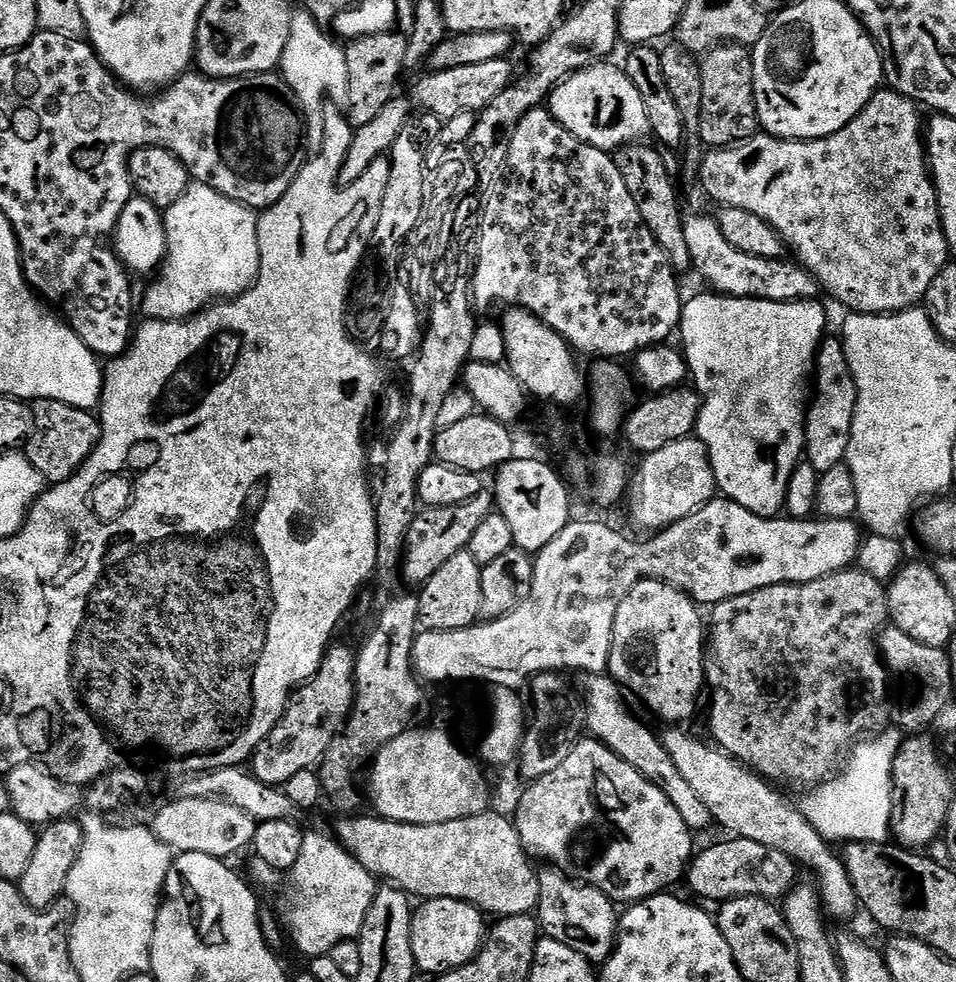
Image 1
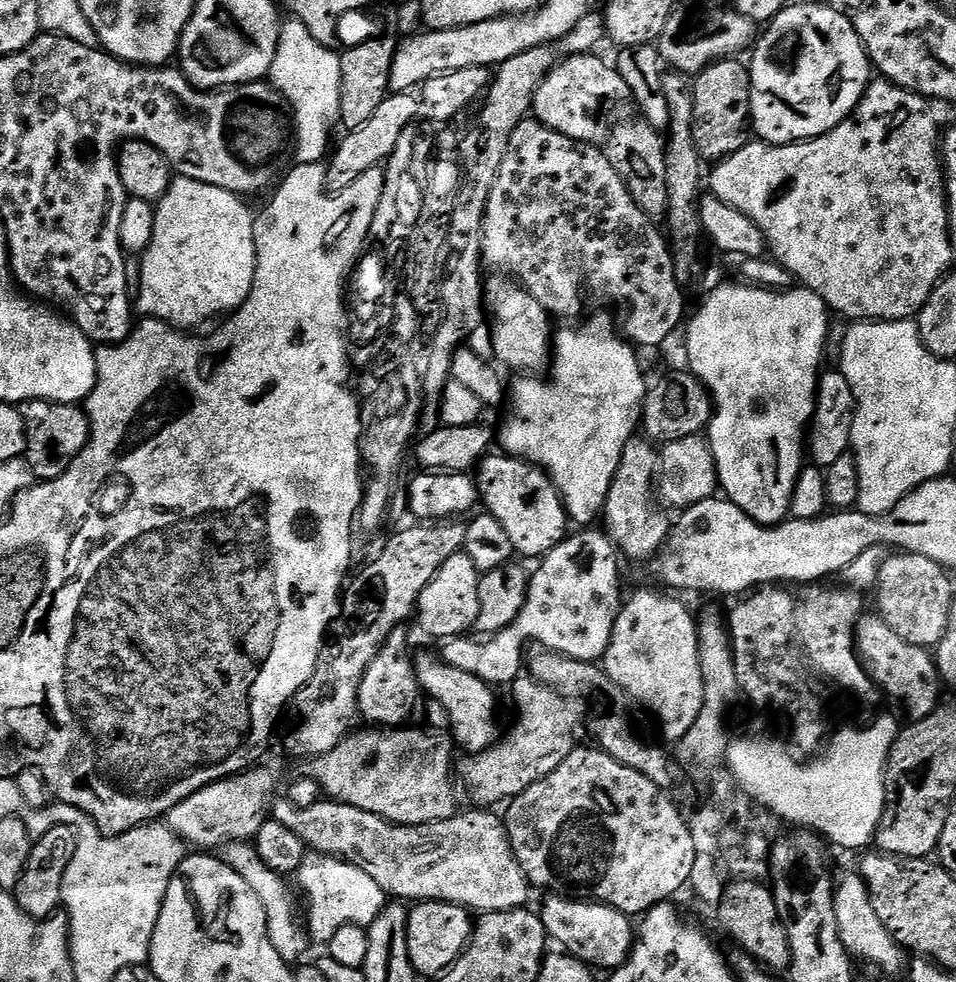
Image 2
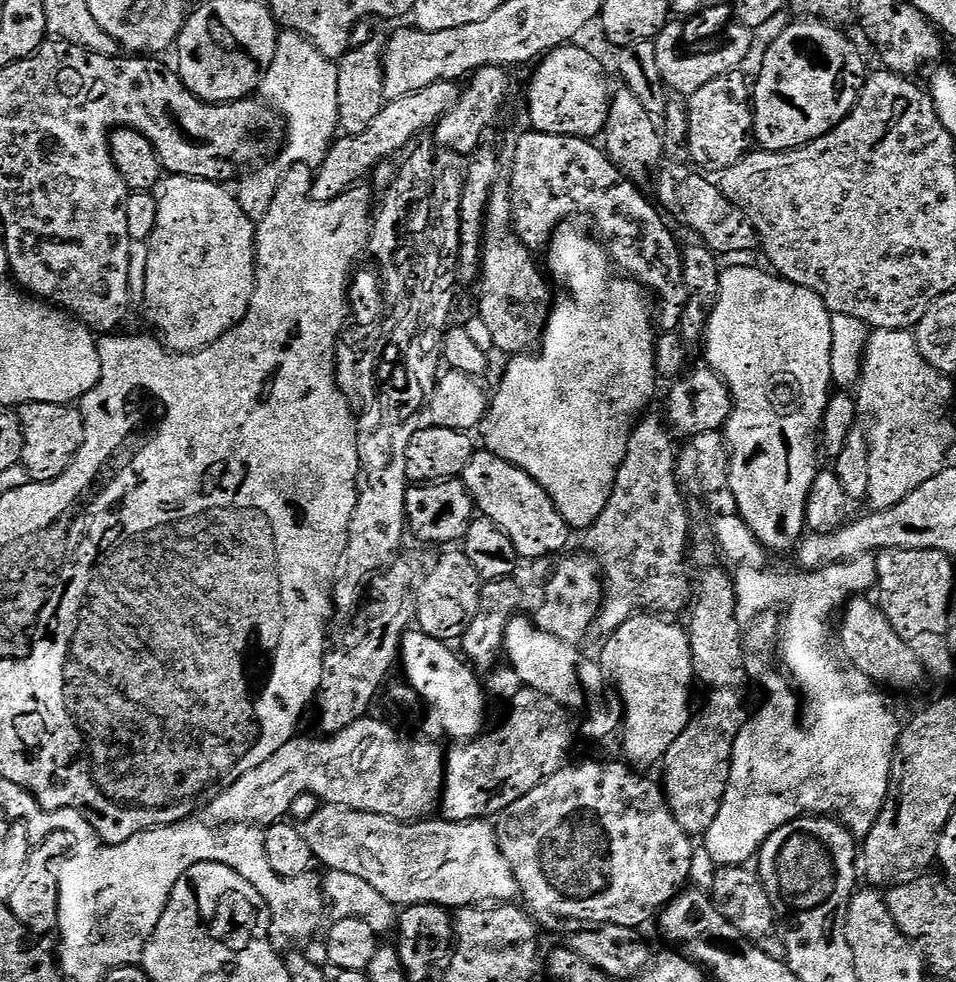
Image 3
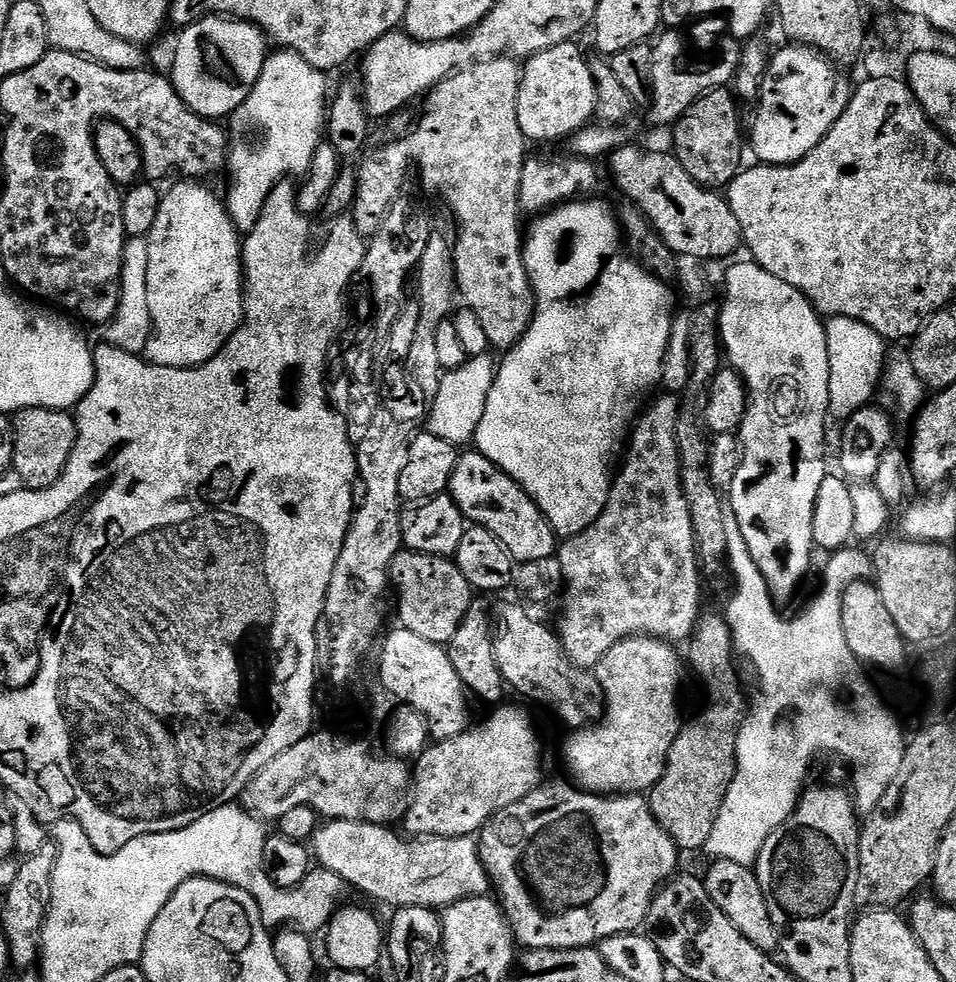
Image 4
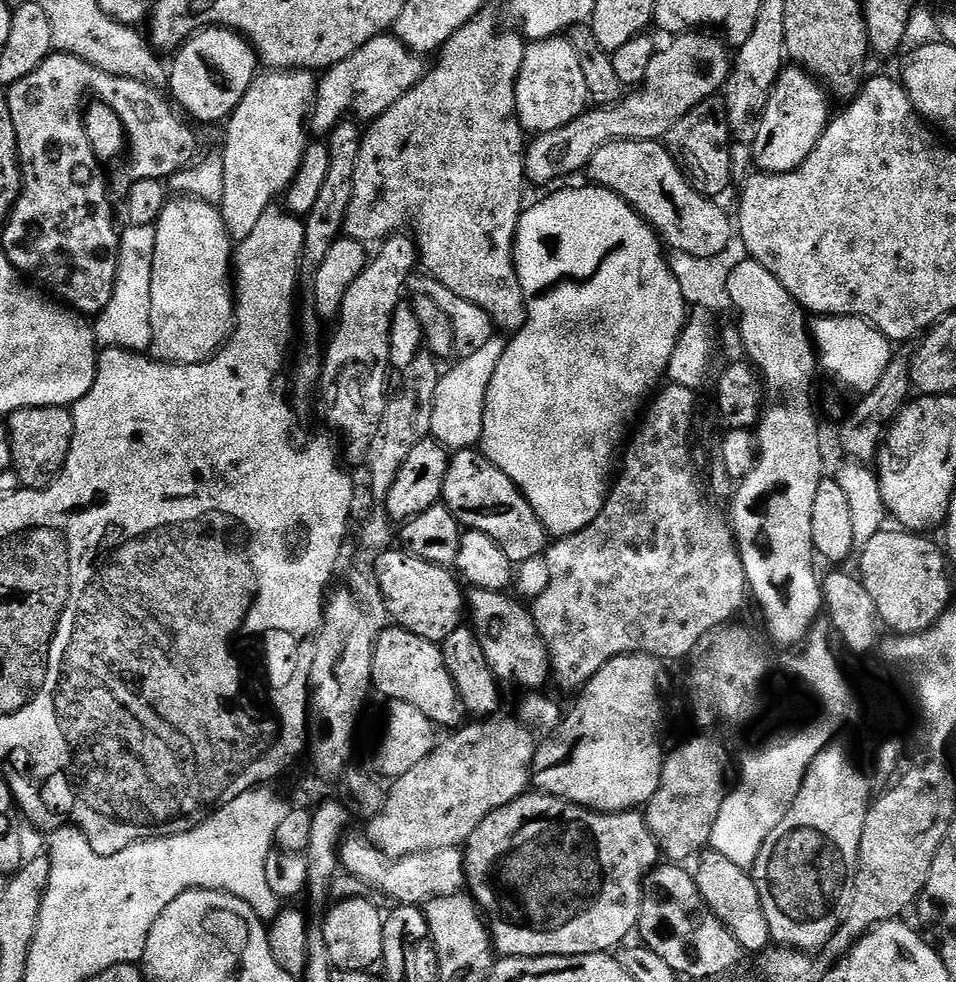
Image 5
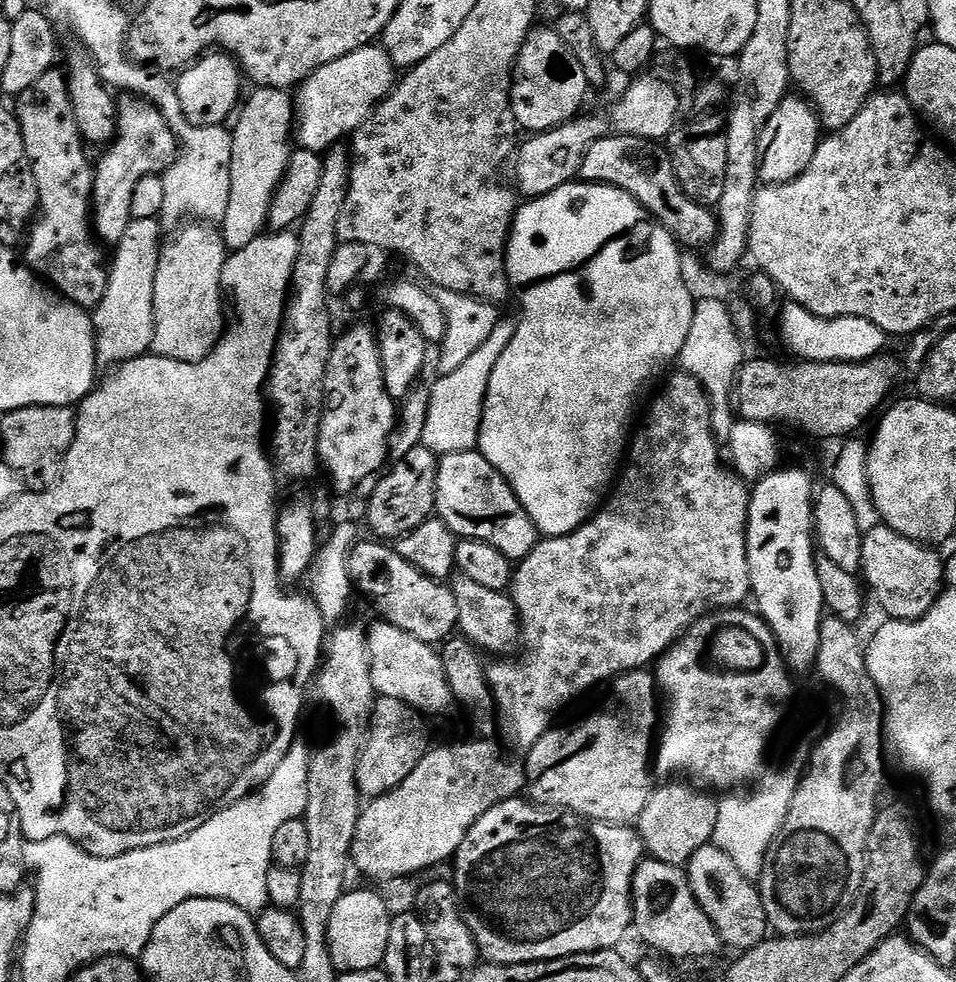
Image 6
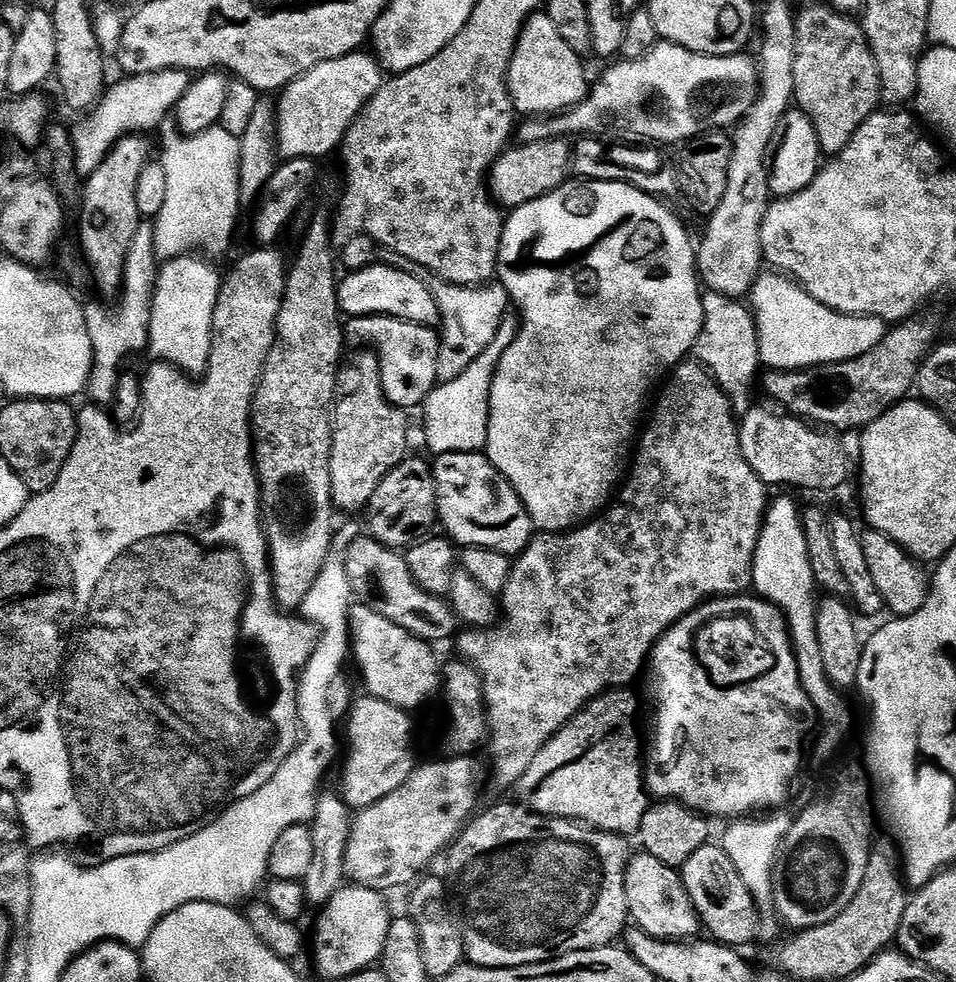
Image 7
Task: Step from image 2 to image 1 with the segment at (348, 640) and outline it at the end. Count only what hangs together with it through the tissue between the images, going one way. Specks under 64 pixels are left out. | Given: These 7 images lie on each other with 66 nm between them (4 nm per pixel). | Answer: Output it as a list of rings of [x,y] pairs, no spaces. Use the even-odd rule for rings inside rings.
[[[482,490],[458,506],[438,506],[437,508],[421,507],[416,513],[409,532],[405,535],[402,561],[402,577],[408,584],[423,586],[454,554],[467,549],[470,538],[478,531],[478,525],[494,510],[494,496],[491,491]],[[339,642],[333,643],[324,653],[324,660],[316,675],[299,689],[300,700],[293,699],[289,703],[283,718],[253,753],[250,770],[254,776],[263,784],[281,787],[298,772],[319,765],[352,713],[356,698],[355,672],[353,657],[344,653]]]

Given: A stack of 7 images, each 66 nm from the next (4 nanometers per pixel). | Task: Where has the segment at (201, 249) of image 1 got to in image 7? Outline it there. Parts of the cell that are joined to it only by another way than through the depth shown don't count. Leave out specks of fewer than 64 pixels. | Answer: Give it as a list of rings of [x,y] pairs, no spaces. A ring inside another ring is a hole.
[[[196,254],[179,256],[167,261],[156,277],[147,351],[153,352],[157,361],[173,364],[185,374],[206,371],[212,353],[214,306],[218,302],[222,283],[221,273],[216,273],[212,264],[215,263]]]

